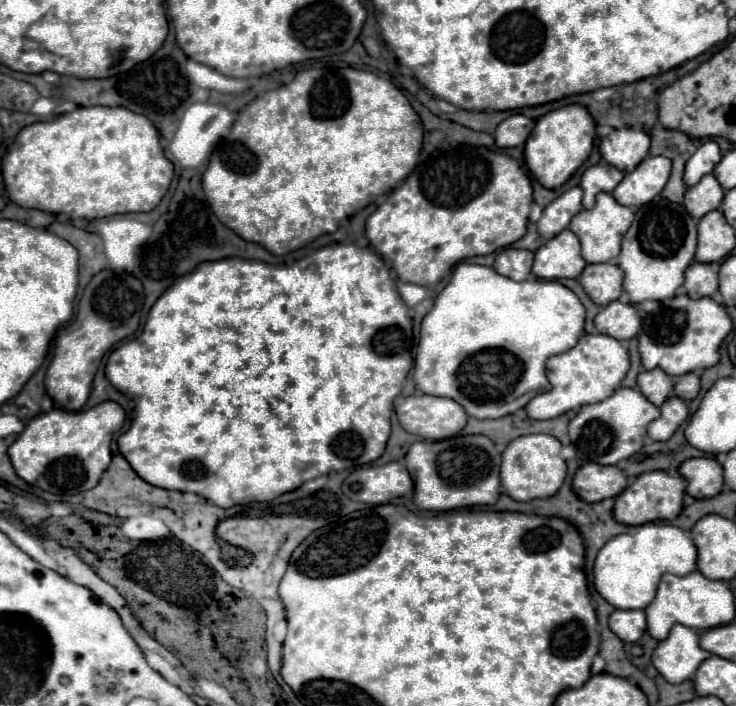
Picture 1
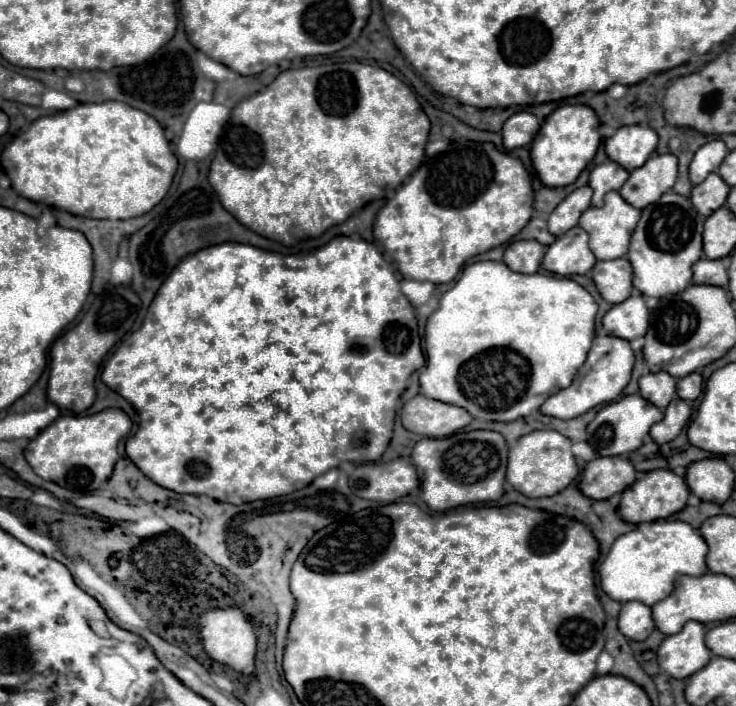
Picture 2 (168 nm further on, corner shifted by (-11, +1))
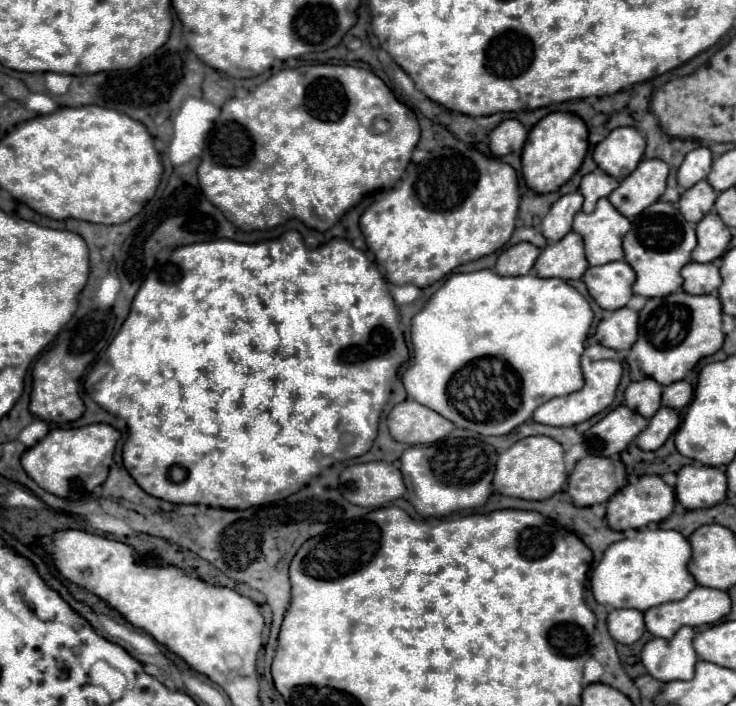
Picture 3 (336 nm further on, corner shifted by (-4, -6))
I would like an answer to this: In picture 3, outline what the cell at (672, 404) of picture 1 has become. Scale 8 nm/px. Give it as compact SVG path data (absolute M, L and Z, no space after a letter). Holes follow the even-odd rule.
M660 407L656 415L650 417L648 427L636 437L636 445L642 451L656 451L666 443L666 439L676 431L678 425L680 425L680 419L676 411L672 411L670 407Z

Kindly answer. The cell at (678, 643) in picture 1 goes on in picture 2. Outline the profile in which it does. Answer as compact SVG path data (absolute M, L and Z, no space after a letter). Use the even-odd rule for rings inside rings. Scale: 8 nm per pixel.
M687 622L679 634L667 636L657 652L659 666L673 678L689 678L711 660L705 646L705 628L701 622Z

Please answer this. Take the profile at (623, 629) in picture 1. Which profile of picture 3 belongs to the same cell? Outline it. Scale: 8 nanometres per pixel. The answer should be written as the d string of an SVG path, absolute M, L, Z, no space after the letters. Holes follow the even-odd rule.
M614 609L608 613L608 631L614 641L632 645L644 633L644 617L636 609Z

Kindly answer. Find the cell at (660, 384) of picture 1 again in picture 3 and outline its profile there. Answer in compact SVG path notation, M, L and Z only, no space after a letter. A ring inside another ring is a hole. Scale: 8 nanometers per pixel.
M642 379L628 385L624 393L624 405L628 405L632 411L644 415L650 419L660 409L660 395L662 387L654 379Z

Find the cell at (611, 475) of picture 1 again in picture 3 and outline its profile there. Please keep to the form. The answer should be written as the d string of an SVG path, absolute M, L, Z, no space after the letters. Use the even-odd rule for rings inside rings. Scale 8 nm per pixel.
M588 455L574 465L566 493L576 507L590 507L608 501L626 483L626 469L620 459Z

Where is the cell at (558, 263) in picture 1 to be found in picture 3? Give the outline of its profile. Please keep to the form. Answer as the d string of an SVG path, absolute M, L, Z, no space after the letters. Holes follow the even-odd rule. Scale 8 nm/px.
M574 231L564 239L546 245L534 265L538 277L558 277L566 281L580 279L586 269L588 261L584 257L584 243Z

